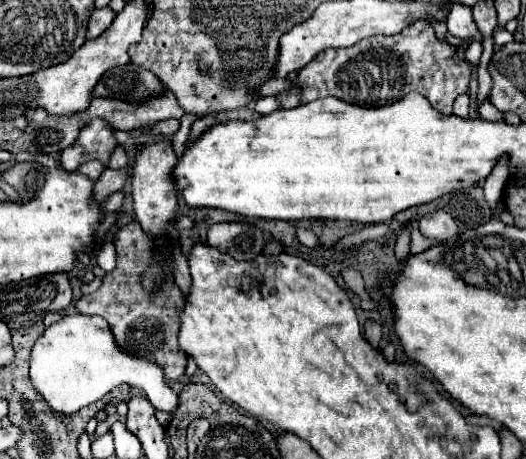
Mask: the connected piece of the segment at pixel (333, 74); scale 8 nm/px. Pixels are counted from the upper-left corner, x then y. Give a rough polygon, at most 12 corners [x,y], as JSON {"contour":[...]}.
{"contour":[[425,21],[325,49],[299,71],[301,103],[383,107],[411,91],[451,115],[469,43]]}

